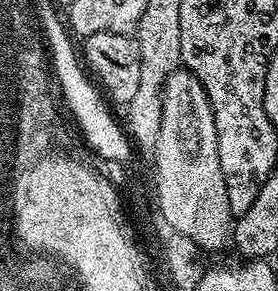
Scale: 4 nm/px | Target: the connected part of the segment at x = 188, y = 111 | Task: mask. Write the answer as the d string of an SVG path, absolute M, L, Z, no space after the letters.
M177 69L164 83L162 97L162 127L154 152L154 166L160 171L160 195L164 214L176 224L184 237L190 237L206 253L219 249L229 242L234 216L228 200L228 186L222 177L222 161L218 161L218 131L214 129L214 113L206 97L206 89L187 69Z

